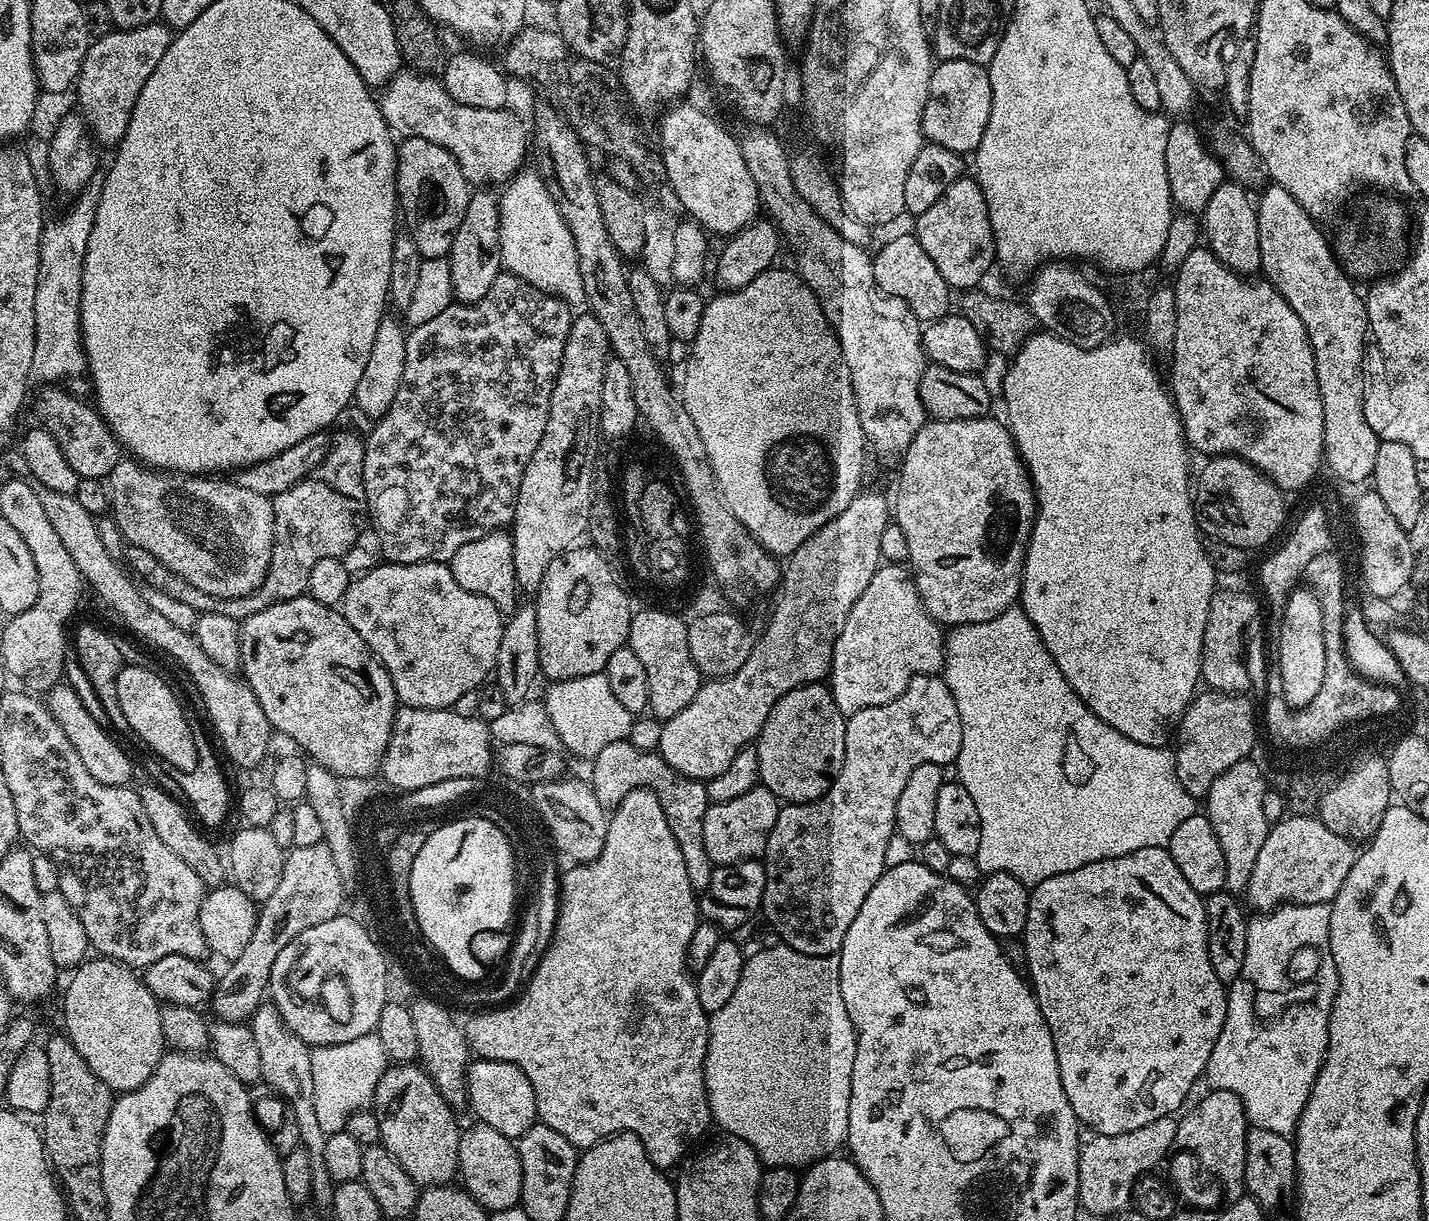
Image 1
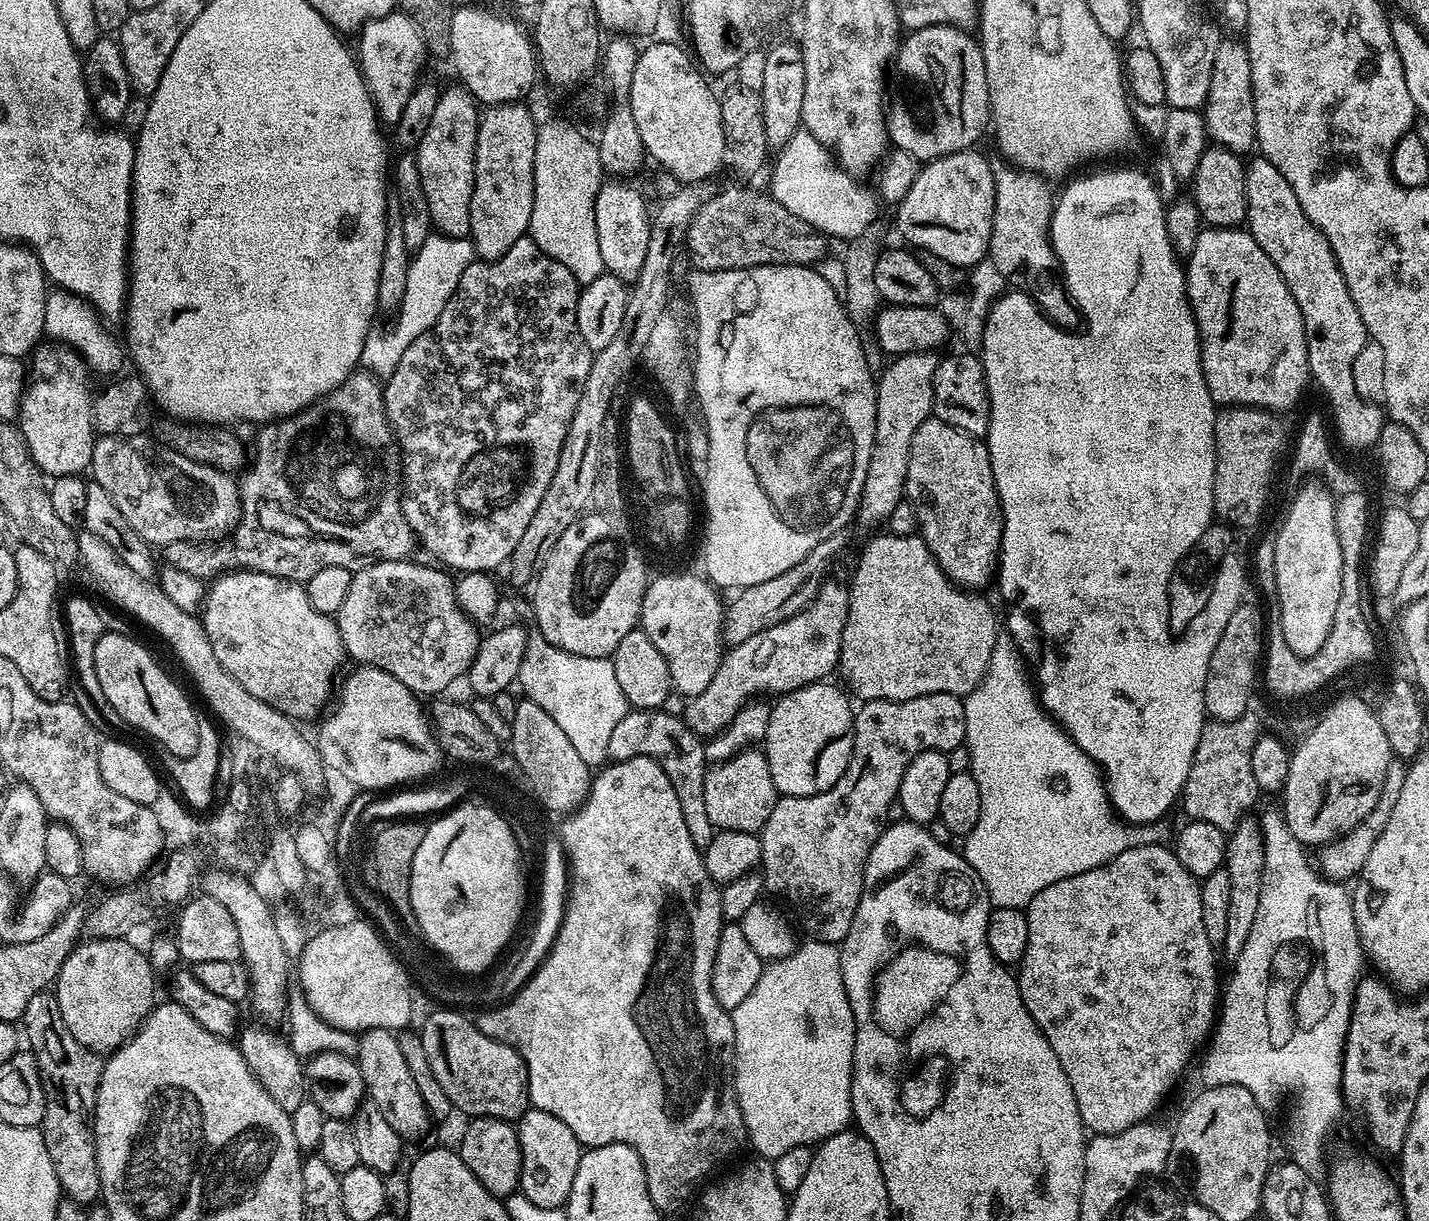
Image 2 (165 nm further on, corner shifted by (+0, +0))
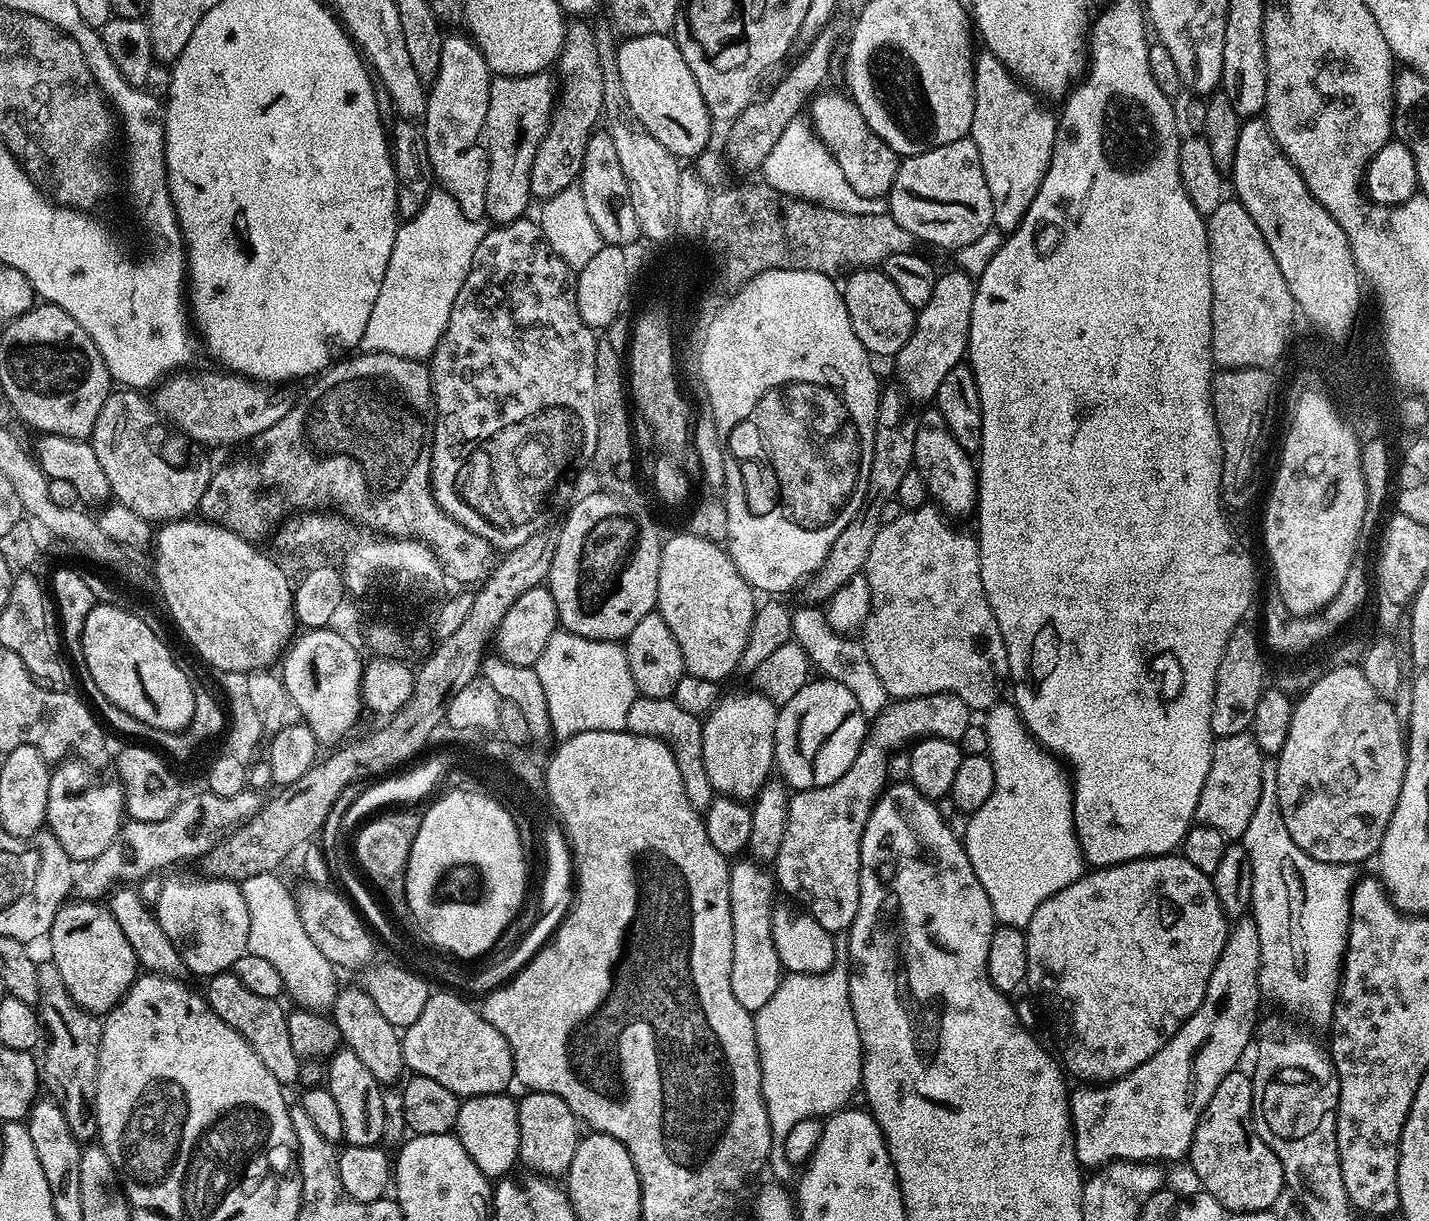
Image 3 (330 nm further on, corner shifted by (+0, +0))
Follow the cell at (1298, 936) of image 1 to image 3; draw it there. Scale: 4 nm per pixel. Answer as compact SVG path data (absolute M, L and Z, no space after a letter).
M1272 762L1264 765L1256 809L1252 811L1242 843L1250 854L1250 866L1254 870L1250 918L1256 924L1260 943L1260 991L1276 1004L1293 1004L1312 1024L1331 1025L1336 993L1340 990L1344 951L1348 949L1350 902L1352 888L1358 879L1357 869L1351 864L1318 862L1303 852L1294 838L1290 838L1278 802L1278 774Z

